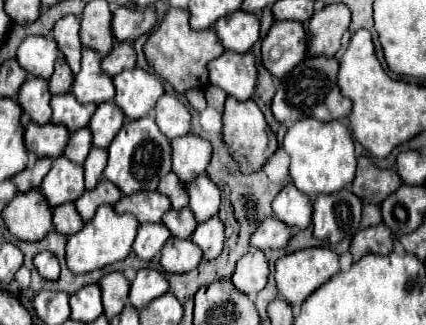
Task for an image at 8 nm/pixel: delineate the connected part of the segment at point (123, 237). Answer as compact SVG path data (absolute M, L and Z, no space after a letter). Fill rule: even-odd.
M102 205L96 215L84 223L82 231L68 237L66 243L66 265L74 275L90 273L96 269L102 269L106 265L112 265L116 261L122 261L132 251L132 241L136 237L138 221L132 215L118 215L110 205Z

